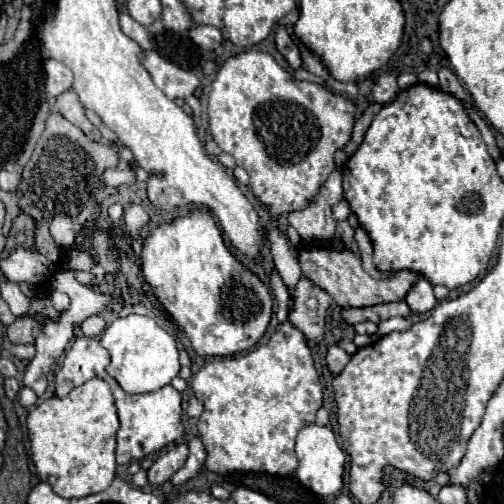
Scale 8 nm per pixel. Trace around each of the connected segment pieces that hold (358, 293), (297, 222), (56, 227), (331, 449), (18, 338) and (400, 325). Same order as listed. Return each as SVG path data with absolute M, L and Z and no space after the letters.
M307 248L307 250L299 252L299 264L301 264L303 274L313 284L323 288L335 300L335 304L341 306L341 308L369 308L369 306L377 306L377 304L383 304L383 302L403 300L419 278L411 270L401 270L397 276L393 276L389 280L375 280L363 270L361 260L349 250Z
M337 166L319 194L311 200L311 204L303 210L295 210L289 214L289 226L293 226L303 242L327 242L335 238L335 220L331 214L331 206L339 200L343 200L343 188L341 188L341 174L345 166Z
M69 216L53 218L53 240L57 246L73 246L75 232L73 232L71 224L73 224L73 220Z
M309 424L305 428L299 430L297 436L297 446L295 446L297 458L299 458L299 468L297 468L297 480L309 488L313 494L321 496L321 498L329 498L335 496L341 486L343 486L343 466L345 466L345 454L339 448L335 434L329 426L317 426L317 424Z
M17 318L13 324L7 326L7 336L13 344L33 344L39 328L41 324L33 318Z
M389 318L389 320L379 322L377 334L379 334L379 336L385 336L387 332L393 332L393 330L407 330L409 326L411 326L411 322L409 322L407 318Z

